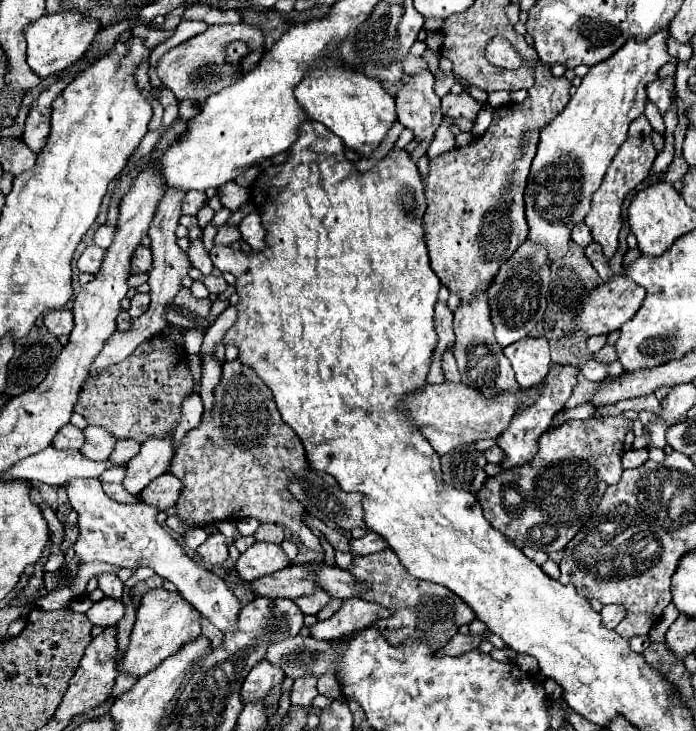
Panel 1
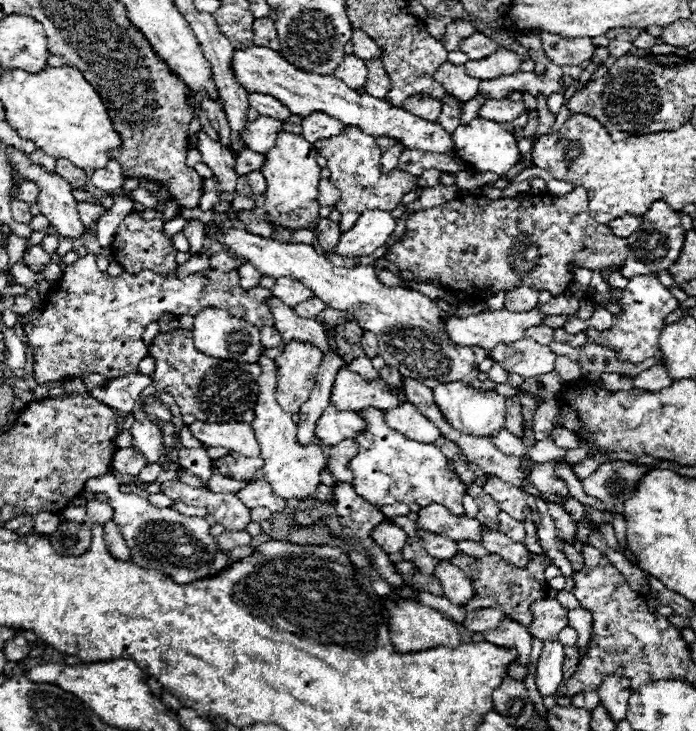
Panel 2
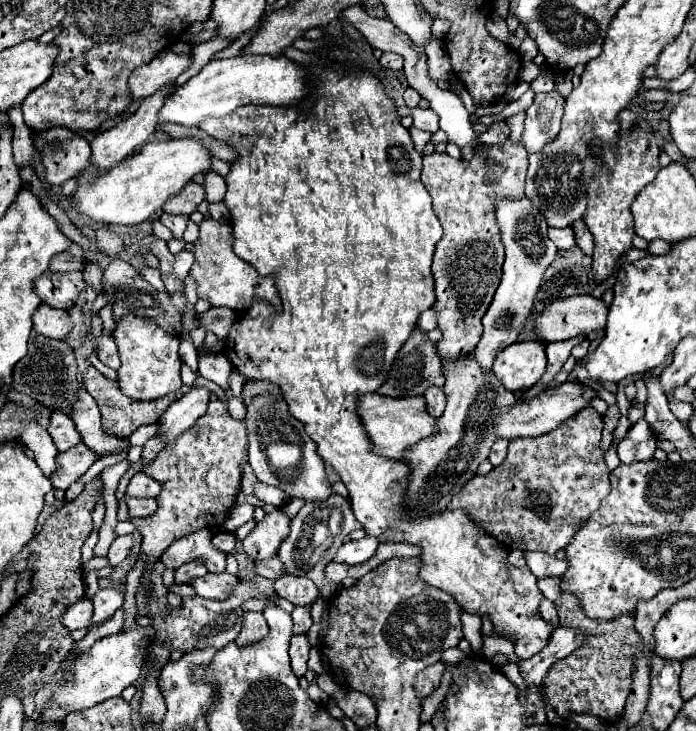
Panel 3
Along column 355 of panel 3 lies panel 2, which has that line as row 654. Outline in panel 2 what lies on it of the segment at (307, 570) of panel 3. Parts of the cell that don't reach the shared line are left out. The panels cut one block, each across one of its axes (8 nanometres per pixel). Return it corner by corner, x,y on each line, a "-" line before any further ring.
506,618
496,630
490,630
484,634
484,640
500,646
500,648
510,648
516,650
518,654
518,664
526,666
530,662
530,648
532,648
532,636
526,626
518,624
516,620

